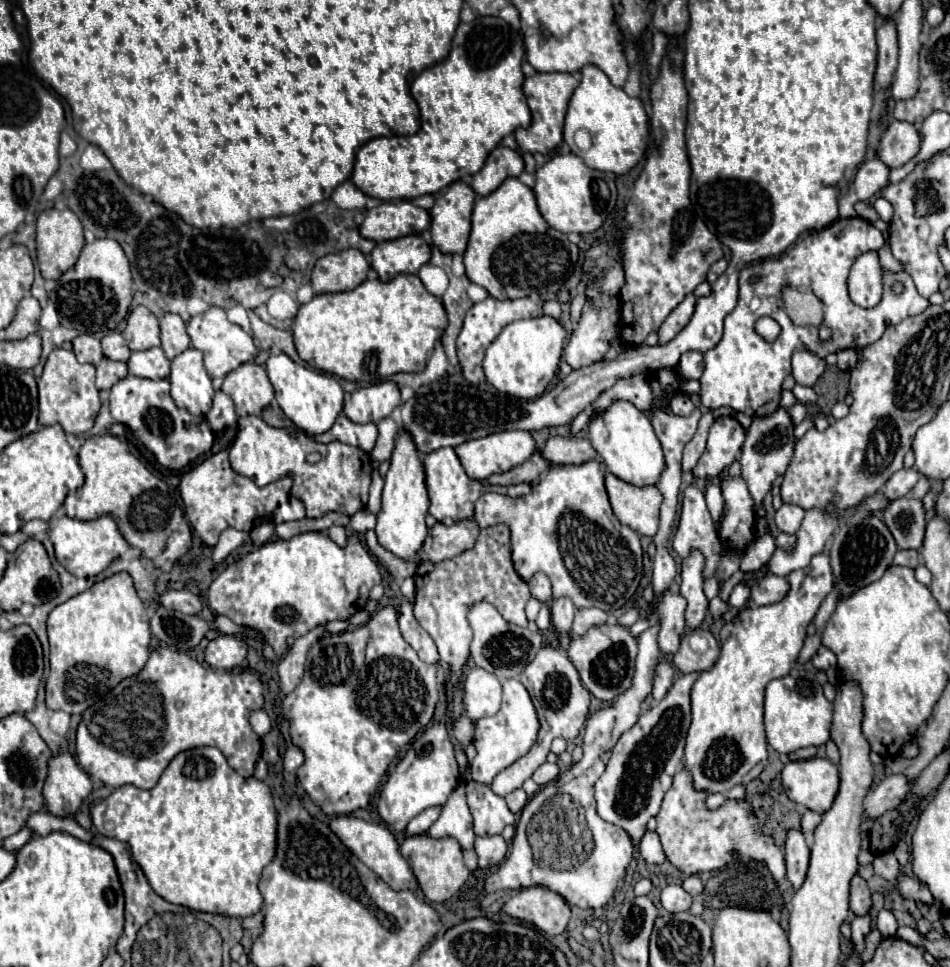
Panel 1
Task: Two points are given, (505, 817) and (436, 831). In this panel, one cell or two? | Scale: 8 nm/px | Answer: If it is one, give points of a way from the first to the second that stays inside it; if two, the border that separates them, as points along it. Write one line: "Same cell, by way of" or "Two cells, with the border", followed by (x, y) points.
Two cells, with the border (465, 783), (466, 800), (473, 818), (473, 829), (477, 837)

